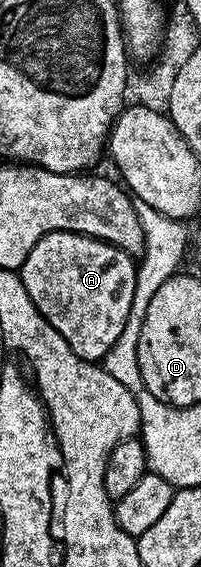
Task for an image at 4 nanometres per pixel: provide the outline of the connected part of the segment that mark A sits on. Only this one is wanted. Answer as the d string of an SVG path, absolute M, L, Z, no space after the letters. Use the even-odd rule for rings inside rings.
M48 232L27 254L23 266L19 269L23 286L27 286L27 294L31 294L31 302L63 334L67 346L75 350L75 354L84 360L104 361L105 355L115 346L115 338L123 334L123 326L127 326L127 314L131 314L131 298L135 298L135 278L137 264L134 257L127 255L106 240L96 240L93 236L84 236L82 232Z

